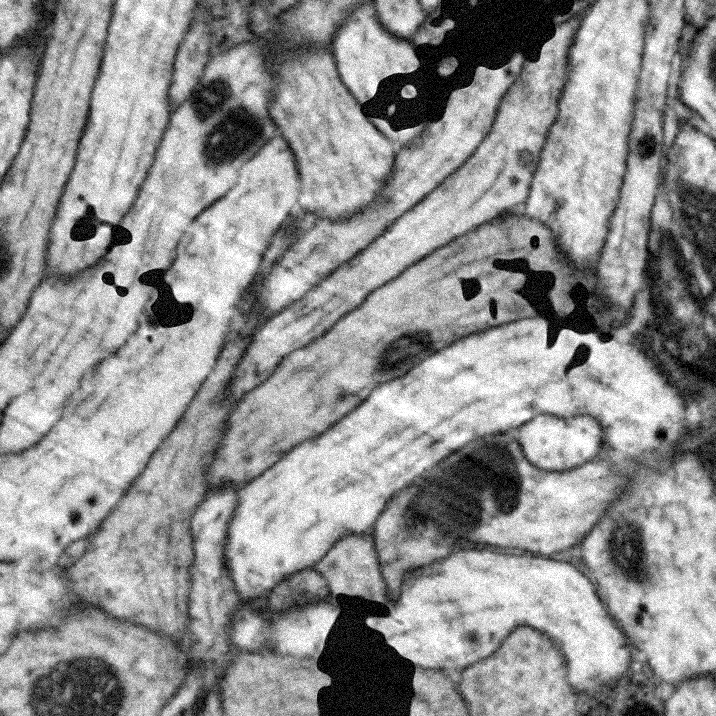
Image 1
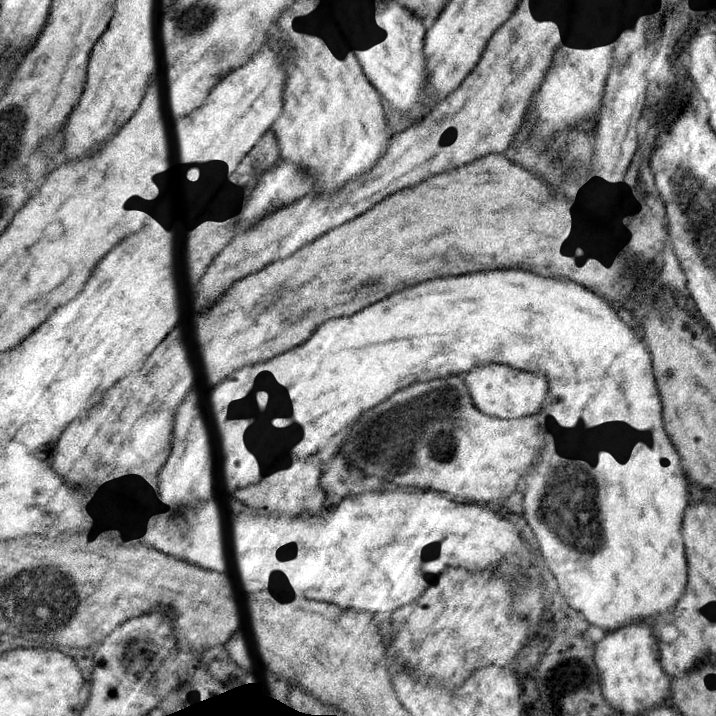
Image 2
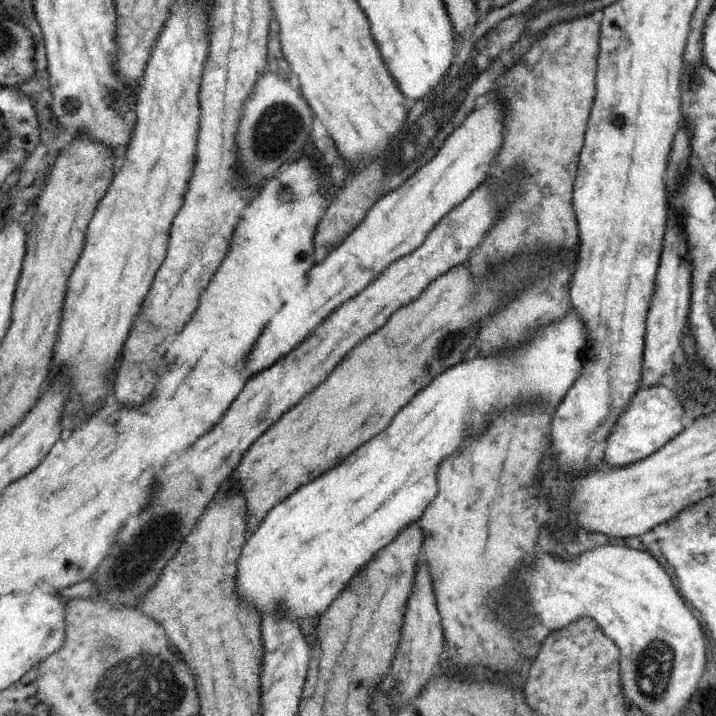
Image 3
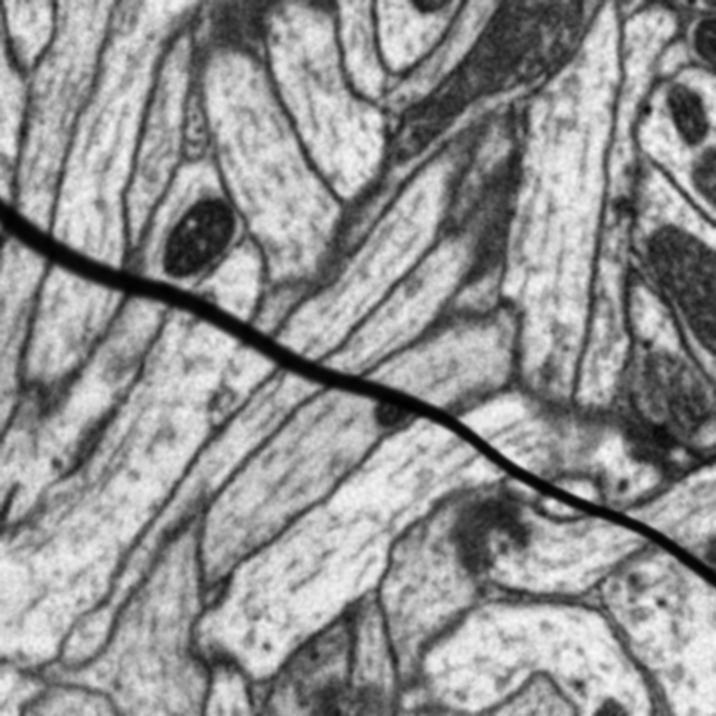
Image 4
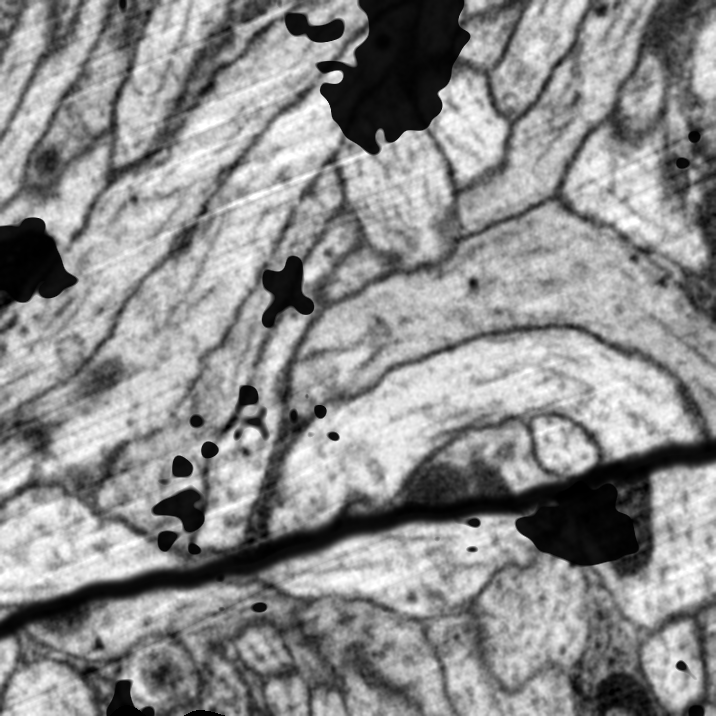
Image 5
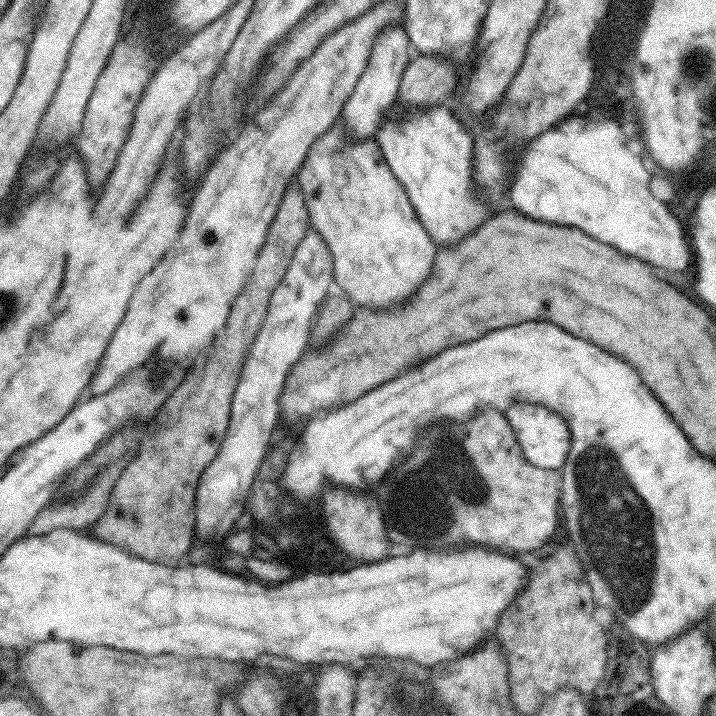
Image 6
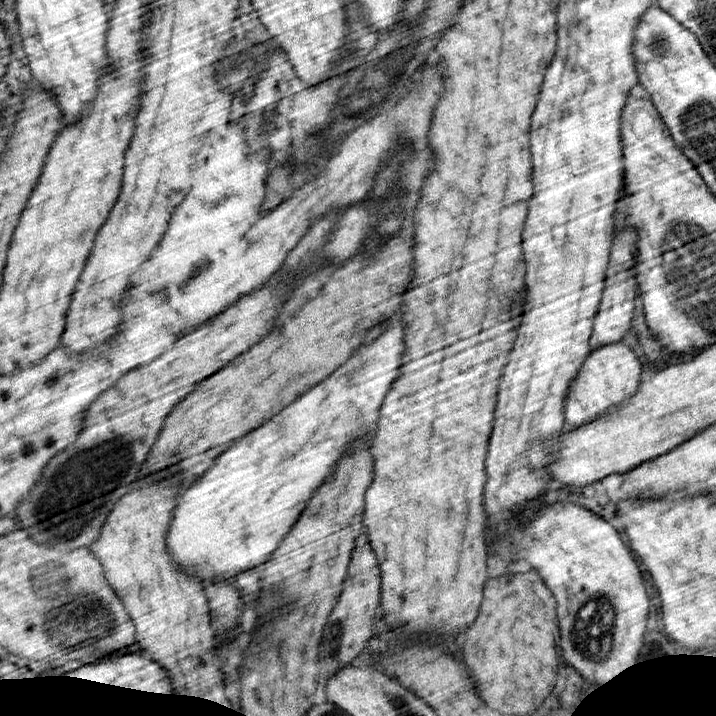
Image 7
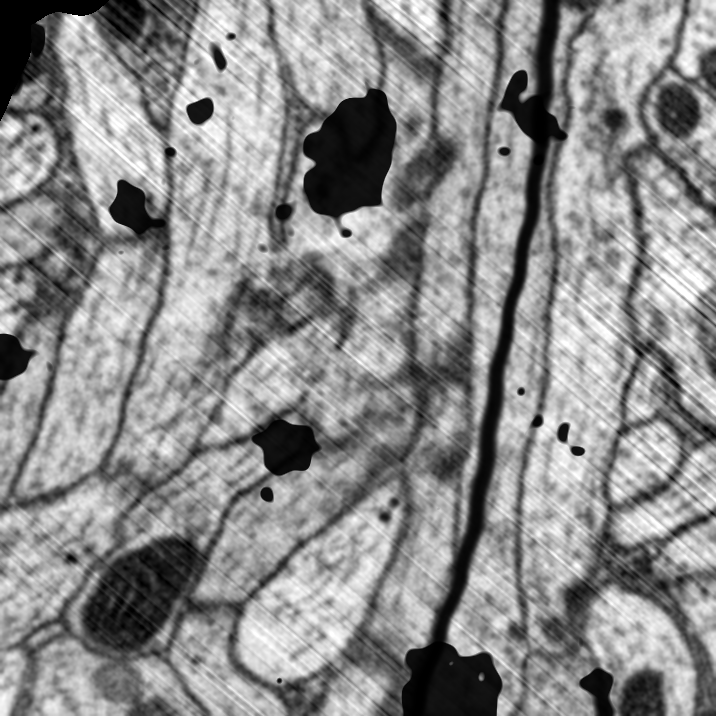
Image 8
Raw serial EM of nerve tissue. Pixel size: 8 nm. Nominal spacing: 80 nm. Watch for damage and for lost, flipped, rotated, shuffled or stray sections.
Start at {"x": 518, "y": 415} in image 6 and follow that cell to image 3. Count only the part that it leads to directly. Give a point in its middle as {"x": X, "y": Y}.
{"x": 655, "y": 415}

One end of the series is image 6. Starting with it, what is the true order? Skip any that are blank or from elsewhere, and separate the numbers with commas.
6, 5, 2, 1, 4, 3, 7, 8

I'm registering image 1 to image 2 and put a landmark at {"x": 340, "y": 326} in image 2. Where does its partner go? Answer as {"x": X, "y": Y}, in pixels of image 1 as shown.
{"x": 387, "y": 390}

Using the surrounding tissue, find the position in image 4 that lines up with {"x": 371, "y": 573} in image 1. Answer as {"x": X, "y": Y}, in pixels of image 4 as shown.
{"x": 384, "y": 628}

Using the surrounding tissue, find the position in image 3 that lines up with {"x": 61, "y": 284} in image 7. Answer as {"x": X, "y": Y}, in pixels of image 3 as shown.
{"x": 108, "y": 354}

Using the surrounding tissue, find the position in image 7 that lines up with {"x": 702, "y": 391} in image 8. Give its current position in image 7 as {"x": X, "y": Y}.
{"x": 667, "y": 325}

